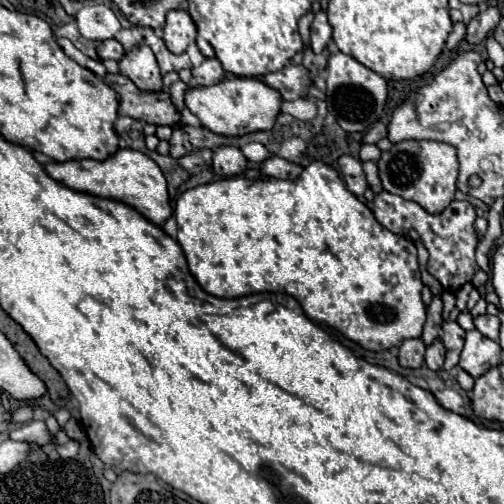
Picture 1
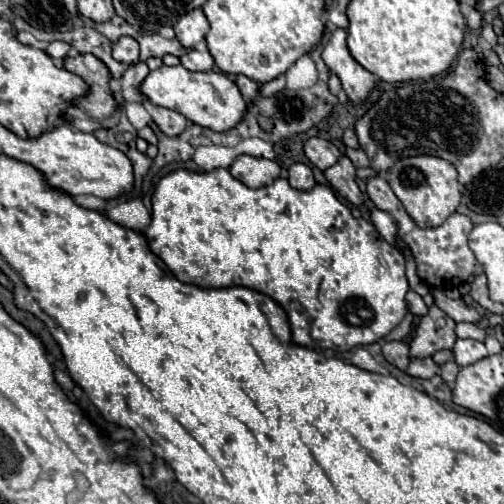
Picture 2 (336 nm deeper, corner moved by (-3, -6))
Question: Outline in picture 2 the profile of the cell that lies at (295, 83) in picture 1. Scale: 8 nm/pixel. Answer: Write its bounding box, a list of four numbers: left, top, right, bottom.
[235,75,259,101]

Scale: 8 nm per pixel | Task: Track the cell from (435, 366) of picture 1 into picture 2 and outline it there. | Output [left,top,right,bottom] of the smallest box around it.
[409,307,455,359]

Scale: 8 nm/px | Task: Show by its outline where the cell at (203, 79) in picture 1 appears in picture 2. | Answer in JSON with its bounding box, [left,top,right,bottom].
[181,49,213,71]

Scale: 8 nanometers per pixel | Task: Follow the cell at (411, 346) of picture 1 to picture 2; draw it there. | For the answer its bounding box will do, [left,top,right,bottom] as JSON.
[383,341,411,371]

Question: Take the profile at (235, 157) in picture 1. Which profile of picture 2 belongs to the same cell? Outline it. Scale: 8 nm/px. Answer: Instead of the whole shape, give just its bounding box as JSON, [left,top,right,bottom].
[229,155,279,189]

